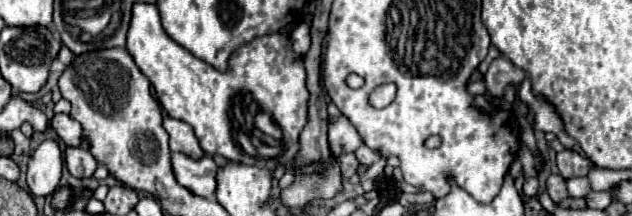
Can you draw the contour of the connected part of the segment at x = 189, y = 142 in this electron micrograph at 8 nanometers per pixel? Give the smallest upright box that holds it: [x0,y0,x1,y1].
[164,116,204,158]

